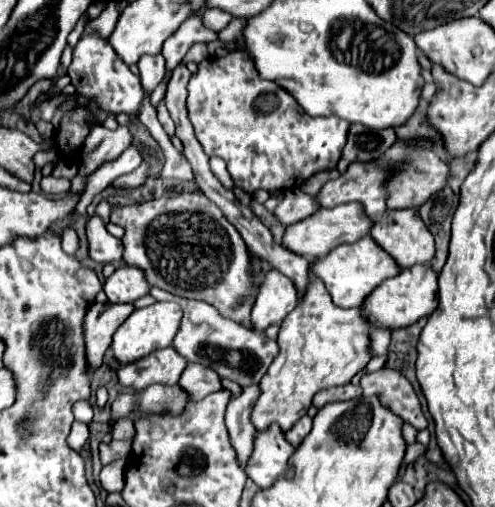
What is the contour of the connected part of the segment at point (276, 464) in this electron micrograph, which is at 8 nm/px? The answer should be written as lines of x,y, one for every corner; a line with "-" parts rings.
271,426
265,432
257,432
257,442
253,450
253,458
249,458
247,476
259,486
269,488
277,482
277,478
291,478
293,466
289,466
289,458
295,448
285,440
285,434
279,426

